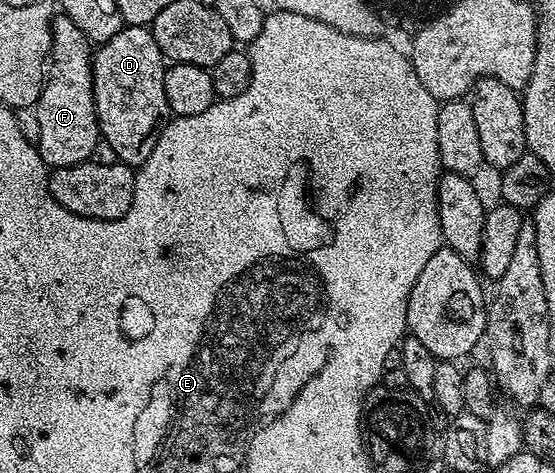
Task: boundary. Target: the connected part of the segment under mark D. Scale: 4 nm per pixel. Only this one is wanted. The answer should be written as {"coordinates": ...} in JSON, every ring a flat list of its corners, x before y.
{"coordinates":[[124,26,117,34,113,34,113,38,94,49,91,73,99,134,102,140,113,146,113,154,120,164,129,164,138,170,147,161,149,154,153,154,153,146,157,146,157,138,172,115,169,102,165,98,164,71,165,58,147,26]]}

